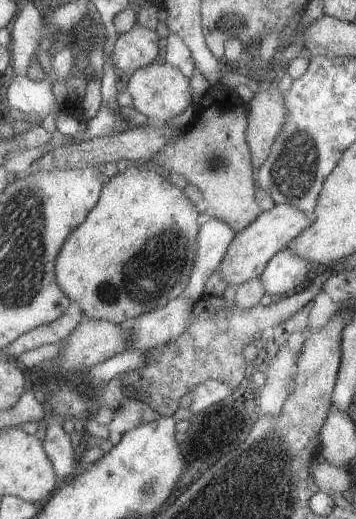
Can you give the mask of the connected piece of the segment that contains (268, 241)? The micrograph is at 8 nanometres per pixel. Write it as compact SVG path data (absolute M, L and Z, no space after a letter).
M275 204L270 210L262 210L259 217L249 223L247 227L243 227L241 231L235 232L233 241L229 243L225 257L219 261L217 269L219 269L220 279L228 285L239 285L250 279L255 279L263 273L265 265L269 263L269 259L278 251L289 245L291 239L295 239L305 227L309 227L309 223L313 221L310 214L299 211L293 205Z

